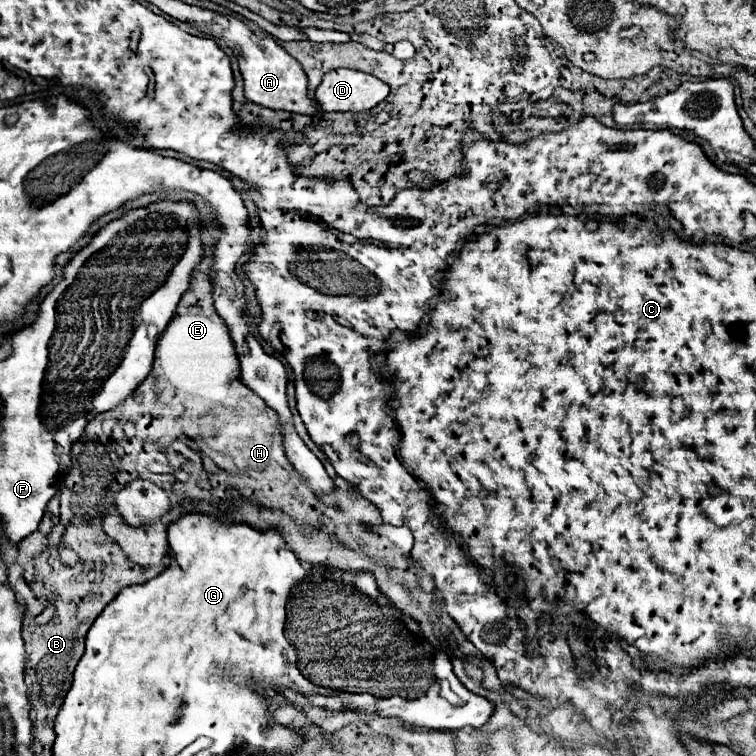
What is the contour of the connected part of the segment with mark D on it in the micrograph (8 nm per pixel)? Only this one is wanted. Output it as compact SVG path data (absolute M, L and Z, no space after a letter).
M332 69L316 89L322 111L370 111L390 95L390 87L374 75L354 69Z

